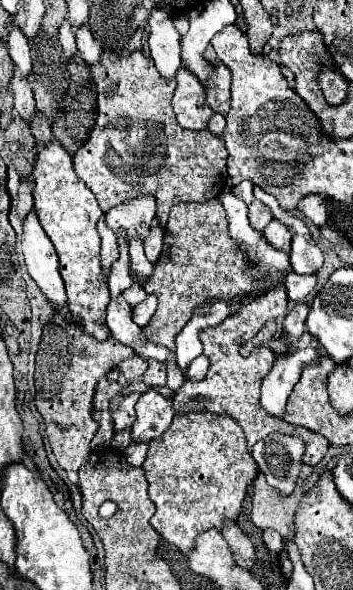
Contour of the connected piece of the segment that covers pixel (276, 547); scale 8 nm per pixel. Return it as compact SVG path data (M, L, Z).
M272 529L264 533L264 543L266 543L266 547L270 551L280 551L282 549L282 537L276 531L272 531Z

